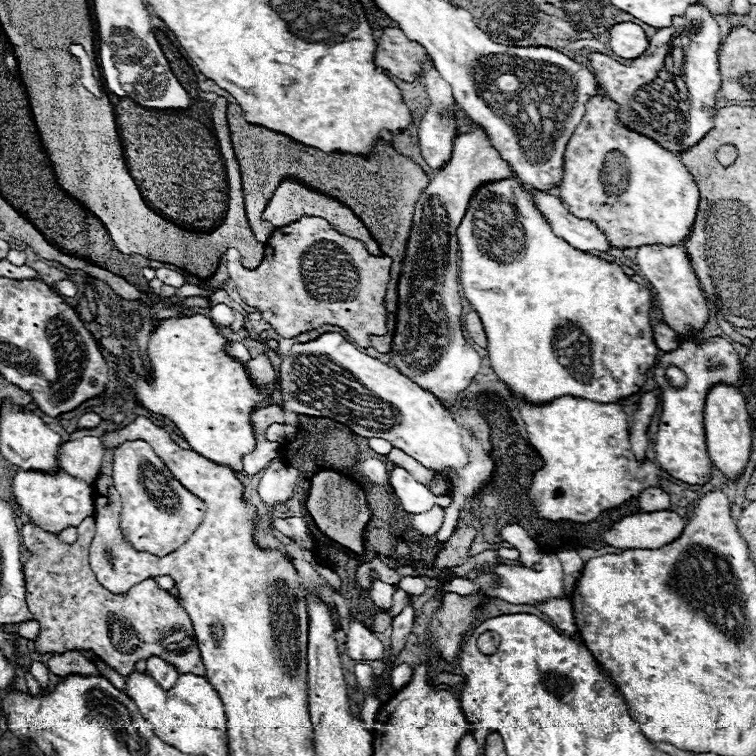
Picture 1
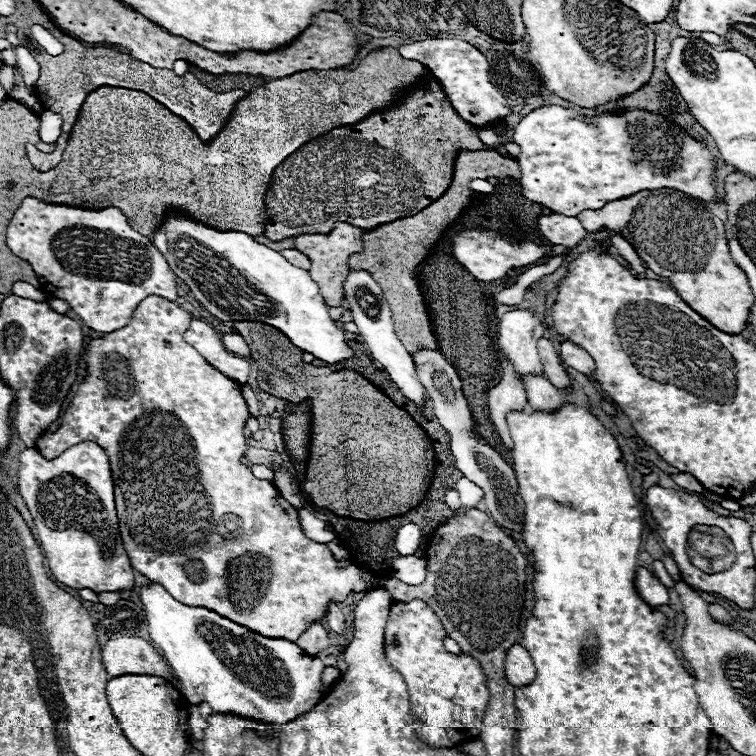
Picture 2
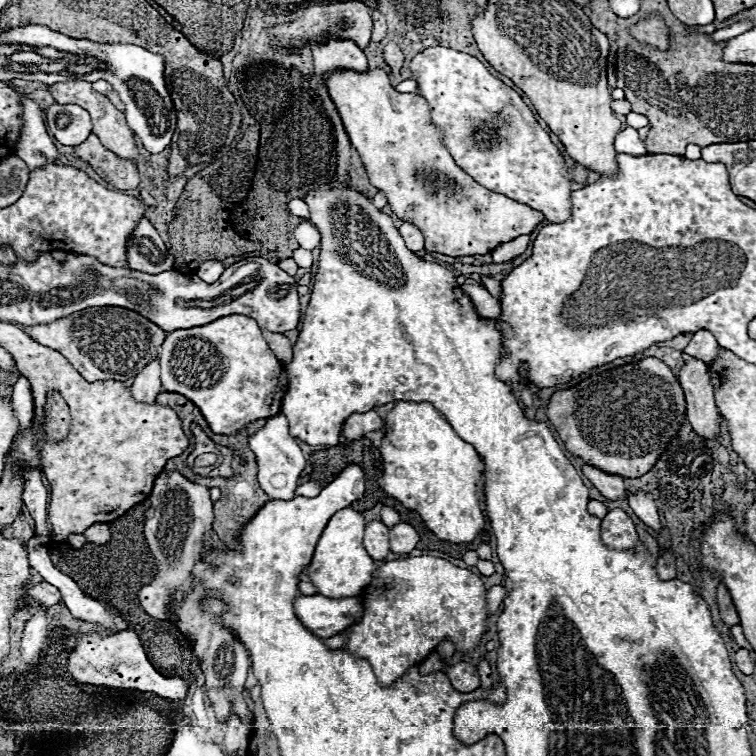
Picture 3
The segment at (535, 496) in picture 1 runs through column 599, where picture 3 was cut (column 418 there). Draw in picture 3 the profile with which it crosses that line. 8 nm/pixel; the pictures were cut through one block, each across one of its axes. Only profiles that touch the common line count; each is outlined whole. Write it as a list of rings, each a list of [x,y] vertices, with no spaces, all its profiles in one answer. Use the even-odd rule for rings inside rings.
[[[396,402],[384,418],[384,430],[380,446],[382,476],[378,484],[404,508],[414,510],[440,540],[454,544],[472,542],[484,528],[478,500],[484,460],[468,442],[456,436],[430,402]]]

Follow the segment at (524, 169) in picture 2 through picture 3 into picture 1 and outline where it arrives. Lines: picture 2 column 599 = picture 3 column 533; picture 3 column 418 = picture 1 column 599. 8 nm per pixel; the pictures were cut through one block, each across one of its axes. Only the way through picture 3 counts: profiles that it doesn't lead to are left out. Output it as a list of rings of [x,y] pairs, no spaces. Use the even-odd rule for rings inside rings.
[[[696,4],[688,8],[686,16],[676,18],[672,28],[658,30],[650,38],[646,52],[628,66],[606,54],[590,52],[588,68],[596,76],[598,94],[618,104],[616,116],[626,128],[656,140],[668,152],[680,154],[696,146],[714,128],[714,106],[720,90],[720,42],[722,34],[716,18],[704,4]]]

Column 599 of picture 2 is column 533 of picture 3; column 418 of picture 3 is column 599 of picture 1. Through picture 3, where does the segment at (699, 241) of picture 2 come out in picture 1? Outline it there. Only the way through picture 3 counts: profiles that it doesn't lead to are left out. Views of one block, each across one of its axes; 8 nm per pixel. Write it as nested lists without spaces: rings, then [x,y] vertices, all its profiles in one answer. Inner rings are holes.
[[[592,96],[592,100],[588,100],[586,104],[586,112],[584,112],[584,118],[582,122],[576,126],[574,134],[570,136],[568,144],[566,144],[566,150],[564,150],[564,178],[562,178],[562,184],[558,186],[560,188],[560,200],[568,206],[568,212],[574,214],[576,218],[584,218],[584,220],[592,220],[606,236],[608,244],[612,248],[638,248],[638,246],[652,246],[652,244],[664,244],[664,246],[682,246],[688,238],[688,234],[692,232],[692,226],[696,222],[696,212],[698,212],[698,202],[700,202],[700,192],[698,192],[698,186],[692,178],[692,174],[688,172],[688,168],[680,162],[680,158],[672,152],[664,152],[664,148],[660,148],[660,144],[656,144],[654,140],[648,140],[646,136],[636,136],[636,132],[624,128],[618,124],[616,120],[616,110],[618,106],[604,98],[604,96]]]

